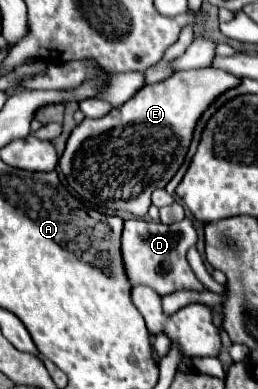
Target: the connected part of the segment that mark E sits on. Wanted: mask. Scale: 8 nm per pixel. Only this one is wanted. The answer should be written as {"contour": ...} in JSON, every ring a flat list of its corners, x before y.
{"contour":[[212,67,174,71,168,79,138,89,132,99,114,107,104,117,86,117,72,129,60,157,60,169,68,185,100,213,128,211,144,217,150,207,150,193,166,187,184,163,194,125,202,111,220,93,238,83,238,77]]}

